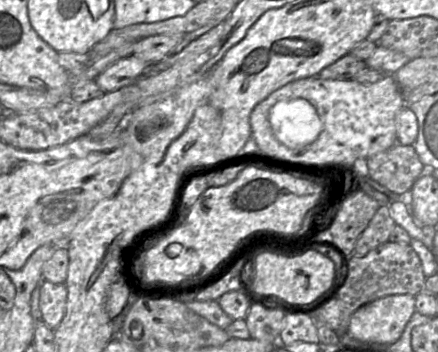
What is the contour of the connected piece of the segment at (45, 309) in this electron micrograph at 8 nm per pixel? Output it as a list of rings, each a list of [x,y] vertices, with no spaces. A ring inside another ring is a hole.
[[[43,280],[40,283],[40,310],[42,320],[52,329],[62,321],[67,304],[68,290],[65,283]]]

